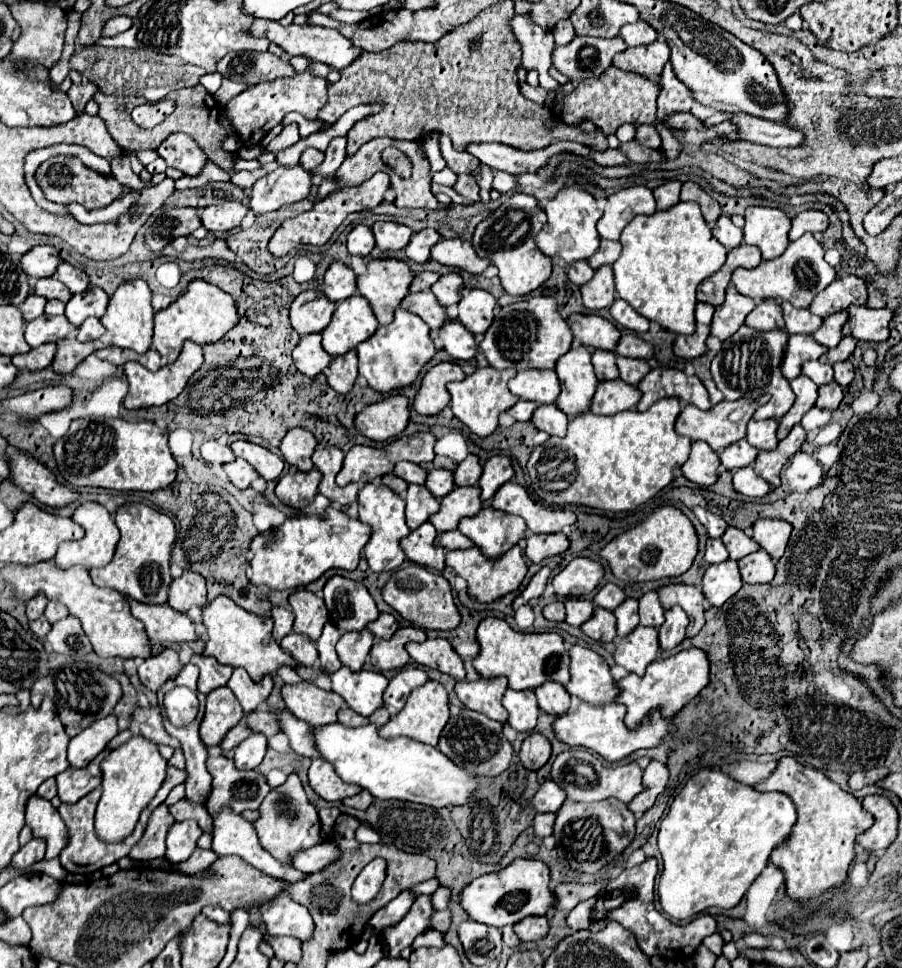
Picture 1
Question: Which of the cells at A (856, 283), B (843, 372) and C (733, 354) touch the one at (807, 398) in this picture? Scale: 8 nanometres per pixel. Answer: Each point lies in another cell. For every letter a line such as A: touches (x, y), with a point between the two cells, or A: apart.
A: apart
B: apart
C: touches (793, 401)

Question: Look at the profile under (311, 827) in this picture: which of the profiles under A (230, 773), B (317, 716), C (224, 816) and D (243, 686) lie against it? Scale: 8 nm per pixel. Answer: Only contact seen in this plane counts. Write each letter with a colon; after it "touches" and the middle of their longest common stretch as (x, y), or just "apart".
A: touches (264, 798)
B: apart
C: touches (266, 849)
D: apart

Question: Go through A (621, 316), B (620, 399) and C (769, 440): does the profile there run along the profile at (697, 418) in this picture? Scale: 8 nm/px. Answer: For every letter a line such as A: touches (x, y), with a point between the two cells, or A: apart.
A: apart
B: apart
C: touches (746, 426)

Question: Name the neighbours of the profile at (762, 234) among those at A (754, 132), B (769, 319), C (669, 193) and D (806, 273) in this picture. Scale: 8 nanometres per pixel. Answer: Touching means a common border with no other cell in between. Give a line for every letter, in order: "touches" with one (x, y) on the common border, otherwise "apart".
A: apart
B: apart
C: apart
D: touches (779, 255)

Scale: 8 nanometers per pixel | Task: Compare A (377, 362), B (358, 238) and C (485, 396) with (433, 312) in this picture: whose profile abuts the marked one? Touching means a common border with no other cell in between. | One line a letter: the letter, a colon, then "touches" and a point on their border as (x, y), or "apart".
A: touches (417, 316)
B: apart
C: apart

